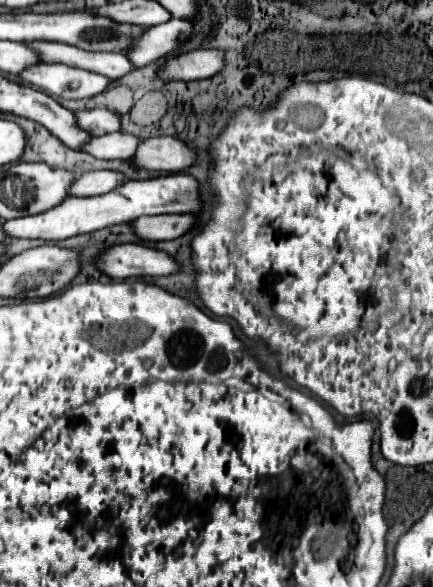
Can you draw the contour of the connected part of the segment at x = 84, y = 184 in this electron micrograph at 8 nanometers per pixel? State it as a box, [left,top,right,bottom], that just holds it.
[72,171,128,197]

